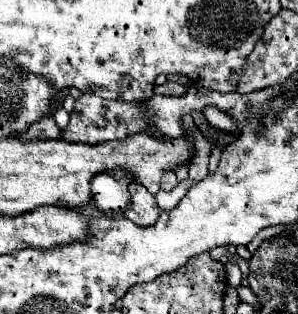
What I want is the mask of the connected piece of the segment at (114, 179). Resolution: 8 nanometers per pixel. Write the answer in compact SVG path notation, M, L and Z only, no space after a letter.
M107 170L91 180L93 202L99 212L113 214L123 212L129 206L129 186L131 178L123 170Z

